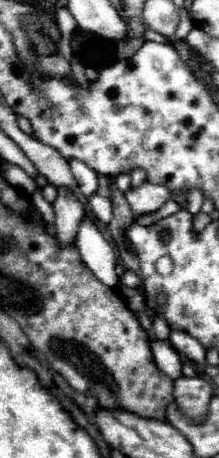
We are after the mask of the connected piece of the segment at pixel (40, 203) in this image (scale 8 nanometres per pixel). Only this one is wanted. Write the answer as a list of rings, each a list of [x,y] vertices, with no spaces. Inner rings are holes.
[[[35,190],[35,194],[31,196],[31,200],[33,200],[33,204],[35,204],[35,208],[41,212],[41,216],[43,216],[43,220],[47,222],[47,224],[53,224],[53,220],[55,220],[55,214],[53,214],[53,206],[41,196],[41,190]]]

